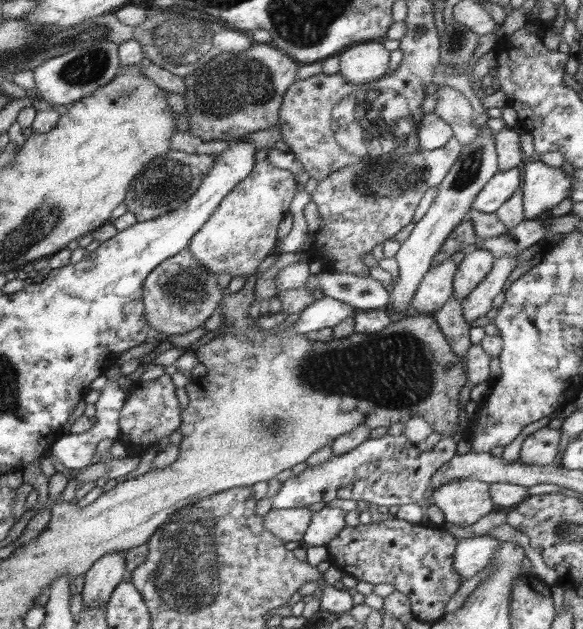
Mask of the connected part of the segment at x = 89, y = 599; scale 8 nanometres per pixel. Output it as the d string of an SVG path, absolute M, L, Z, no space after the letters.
M114 551L101 556L97 563L84 576L83 604L84 609L106 606L110 595L123 581L126 572L124 551Z

